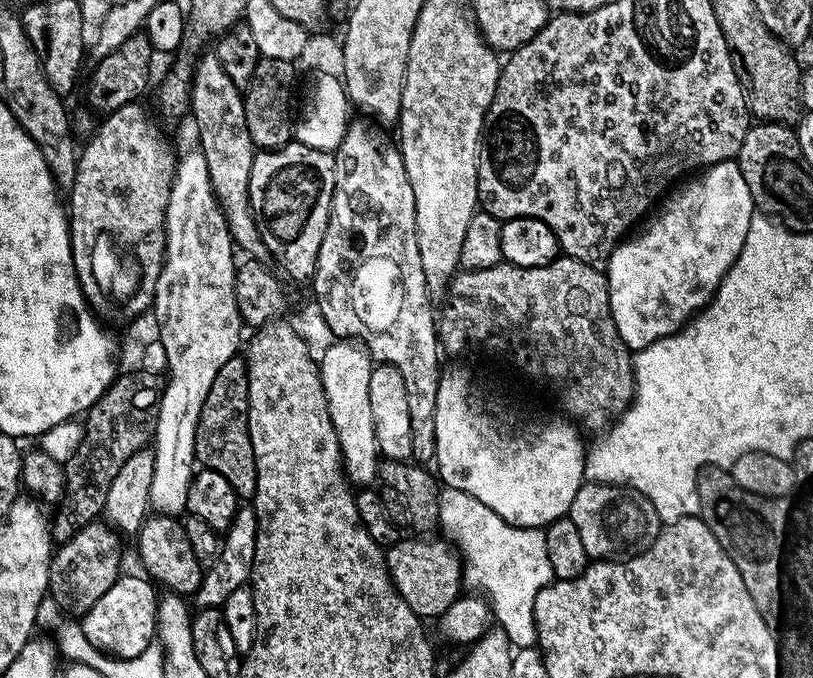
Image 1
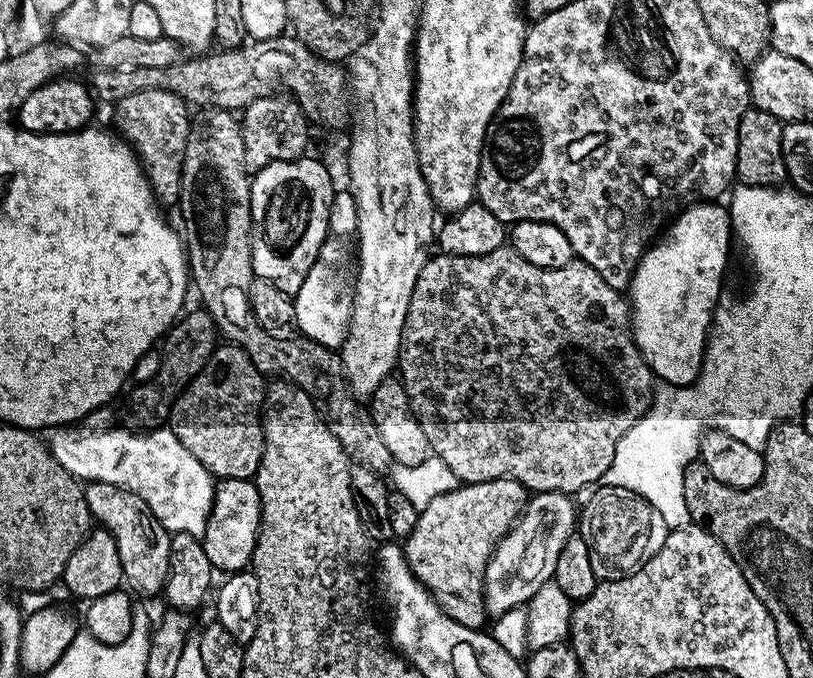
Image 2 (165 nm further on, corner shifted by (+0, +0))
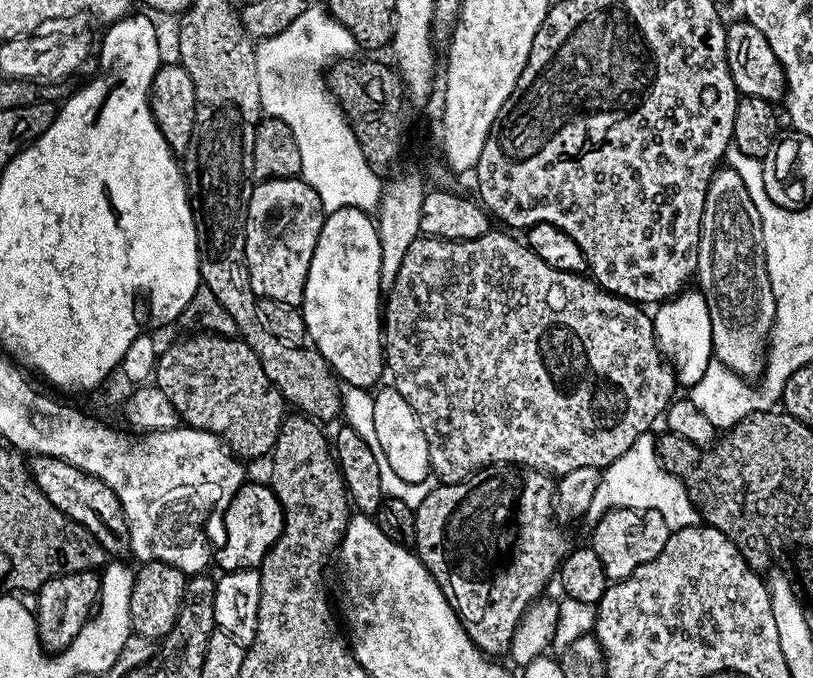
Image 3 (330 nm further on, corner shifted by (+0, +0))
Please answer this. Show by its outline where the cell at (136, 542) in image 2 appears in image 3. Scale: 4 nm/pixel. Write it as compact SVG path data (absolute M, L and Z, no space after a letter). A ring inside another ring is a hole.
M33 455L30 466L34 470L34 482L38 490L42 490L42 494L46 494L46 498L50 498L50 502L58 506L58 510L62 510L62 514L94 534L109 557L120 558L125 555L123 552L129 551L128 523L114 490L110 490L106 482L102 482L97 476L87 476L82 470L78 470L78 466L53 456Z

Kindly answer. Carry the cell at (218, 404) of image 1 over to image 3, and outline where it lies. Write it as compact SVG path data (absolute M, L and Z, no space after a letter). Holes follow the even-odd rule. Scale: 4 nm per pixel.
M215 334L199 335L188 336L159 353L154 384L166 394L166 398L187 427L212 432L220 437L241 461L249 462L248 460L256 460L259 456L267 457L276 445L280 424L286 415L284 397L280 395L274 382L266 378L266 370L262 370L258 354L254 354L254 350L250 350L250 346L245 344L243 339Z

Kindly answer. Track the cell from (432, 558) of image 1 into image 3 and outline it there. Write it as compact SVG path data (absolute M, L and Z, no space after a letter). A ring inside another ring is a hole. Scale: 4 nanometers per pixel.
M497 464L472 473L466 480L441 483L415 510L415 554L441 588L477 648L489 658L504 656L524 613L541 595L539 592L551 580L553 583L560 561L566 555L564 536L559 528L561 525L554 519L553 477L536 468Z

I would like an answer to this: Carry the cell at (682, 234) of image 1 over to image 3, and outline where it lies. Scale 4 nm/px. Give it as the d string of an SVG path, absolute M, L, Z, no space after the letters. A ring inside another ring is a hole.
M685 290L679 296L663 301L655 309L652 325L656 331L656 345L664 353L664 359L672 365L677 381L685 386L698 383L702 374L706 374L706 370L714 362L710 310L704 293Z

